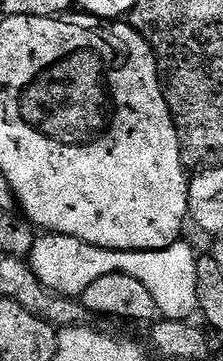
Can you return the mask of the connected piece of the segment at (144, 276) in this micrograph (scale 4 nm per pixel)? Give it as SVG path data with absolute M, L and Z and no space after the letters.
M44 233L32 247L30 266L46 289L73 297L86 293L86 288L98 281L98 277L106 277L106 273L126 273L126 277L138 277L138 281L150 289L150 297L154 297L156 310L163 318L188 321L193 318L192 314L197 314L199 305L195 269L197 258L190 245L183 241L170 245L165 251L111 251L78 241L78 237Z

